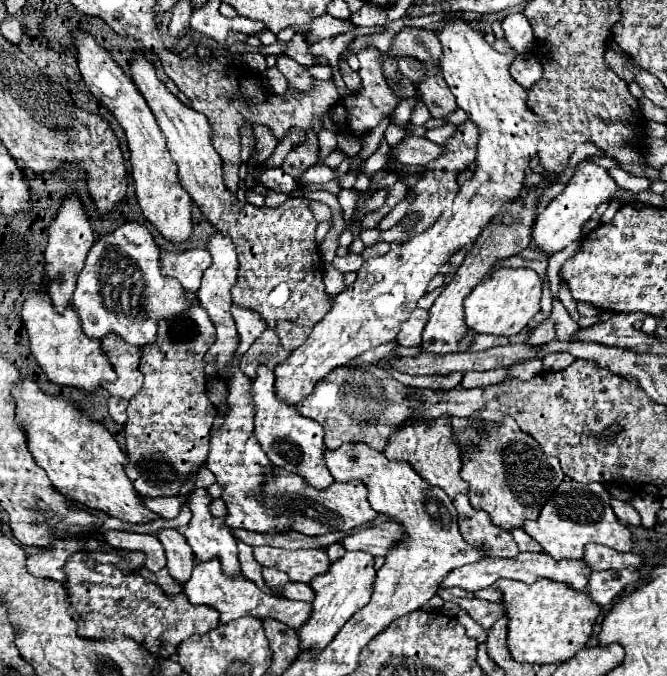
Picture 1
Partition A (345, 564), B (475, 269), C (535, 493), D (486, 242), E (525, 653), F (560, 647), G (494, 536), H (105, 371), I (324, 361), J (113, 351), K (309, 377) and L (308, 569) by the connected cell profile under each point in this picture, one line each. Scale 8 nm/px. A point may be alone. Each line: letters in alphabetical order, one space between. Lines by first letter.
A
B D
C
E F
G
H
I K
J
L

